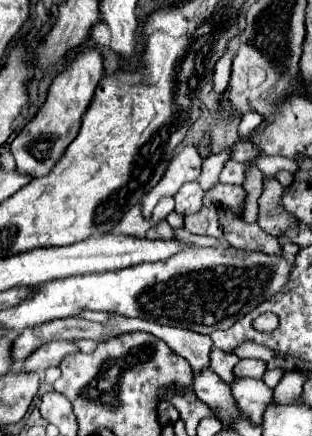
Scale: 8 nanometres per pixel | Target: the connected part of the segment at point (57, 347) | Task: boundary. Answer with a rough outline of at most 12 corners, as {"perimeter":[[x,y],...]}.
{"perimeter":[[48,342],[26,358],[24,372],[44,372],[78,352],[74,342]]}

